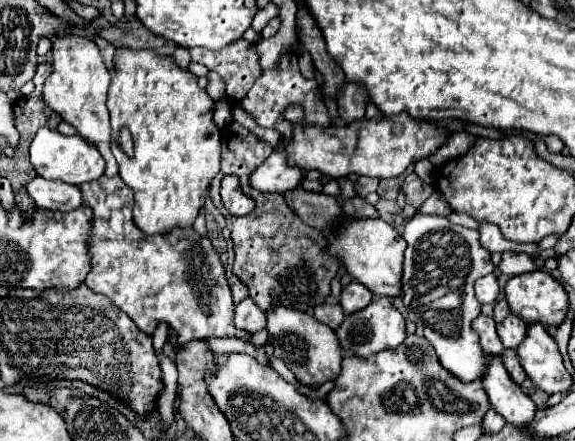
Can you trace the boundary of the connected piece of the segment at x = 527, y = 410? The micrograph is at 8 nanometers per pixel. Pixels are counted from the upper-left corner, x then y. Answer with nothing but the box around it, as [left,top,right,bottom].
[482,357,538,425]

